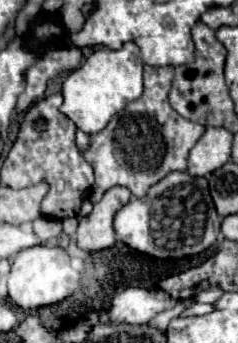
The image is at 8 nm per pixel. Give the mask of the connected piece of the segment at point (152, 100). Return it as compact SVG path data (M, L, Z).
M145 66L145 90L139 100L127 104L105 130L91 134L91 148L83 154L95 170L95 184L89 200L97 204L101 196L113 186L125 186L135 198L143 198L147 190L163 180L169 172L185 172L189 150L203 136L205 126L185 120L169 104L169 90L175 76L173 66Z

